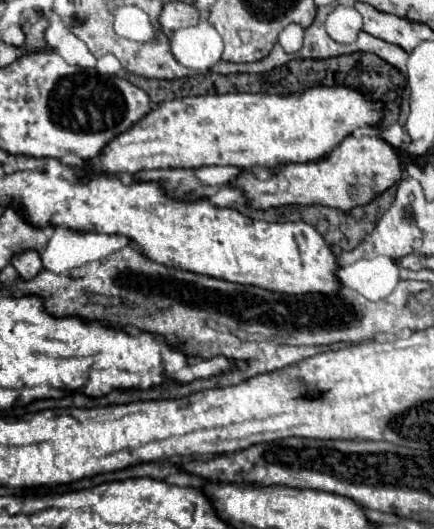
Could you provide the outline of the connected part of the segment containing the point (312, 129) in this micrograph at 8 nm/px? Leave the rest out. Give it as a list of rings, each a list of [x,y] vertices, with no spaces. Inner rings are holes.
[[[315,86],[315,88],[307,88],[301,90],[299,94],[213,94],[213,96],[189,96],[189,98],[179,98],[179,100],[169,100],[159,104],[153,114],[149,114],[149,118],[143,118],[141,122],[137,122],[137,126],[133,126],[133,130],[127,130],[125,134],[119,134],[109,146],[105,146],[105,150],[87,162],[89,170],[105,170],[107,174],[121,174],[121,172],[129,172],[135,174],[139,170],[153,170],[153,168],[201,168],[201,166],[239,166],[239,168],[253,168],[253,166],[285,166],[285,164],[293,164],[293,162],[311,162],[311,160],[319,160],[325,158],[345,136],[353,134],[353,130],[357,128],[365,128],[365,126],[373,126],[379,124],[383,118],[383,102],[373,100],[371,96],[347,88],[347,86]]]

